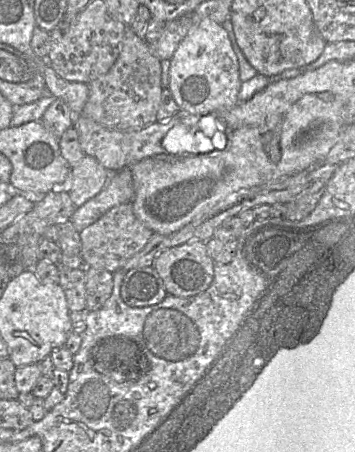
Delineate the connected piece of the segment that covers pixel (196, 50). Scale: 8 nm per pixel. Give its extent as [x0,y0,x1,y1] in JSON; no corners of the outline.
[169,18,242,115]

